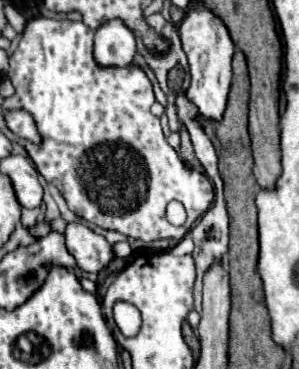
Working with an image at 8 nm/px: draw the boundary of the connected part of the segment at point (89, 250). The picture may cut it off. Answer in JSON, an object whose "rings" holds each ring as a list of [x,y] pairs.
{"rings":[[[70,222],[64,236],[70,254],[84,272],[100,272],[110,260],[116,258],[112,244],[108,244],[104,236],[92,232],[86,224]]]}

